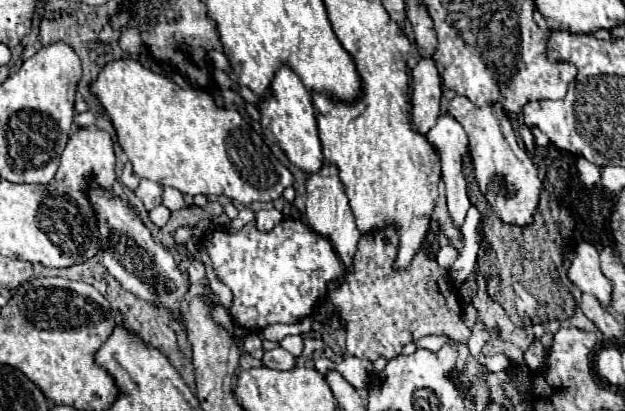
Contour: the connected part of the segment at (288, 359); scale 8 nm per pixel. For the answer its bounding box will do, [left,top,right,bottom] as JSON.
[261,347,295,371]

